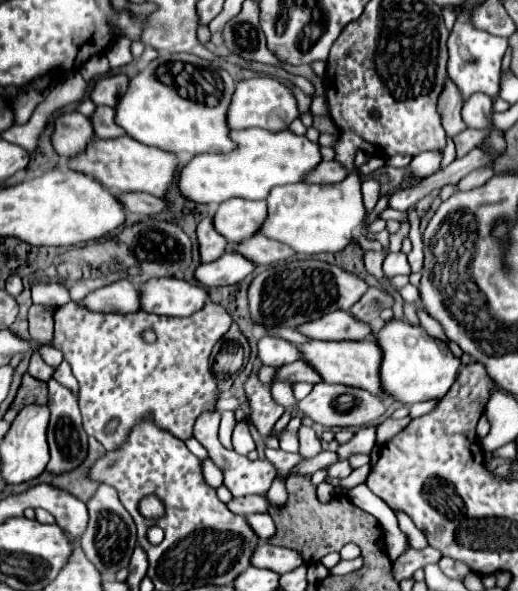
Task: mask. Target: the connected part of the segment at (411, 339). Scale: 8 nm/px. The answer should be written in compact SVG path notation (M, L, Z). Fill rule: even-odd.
M391 320L379 332L375 332L375 338L383 348L383 390L391 394L397 402L411 406L425 400L439 400L457 380L461 360L453 356L453 352L443 340L429 336L421 326L411 326L403 320Z

